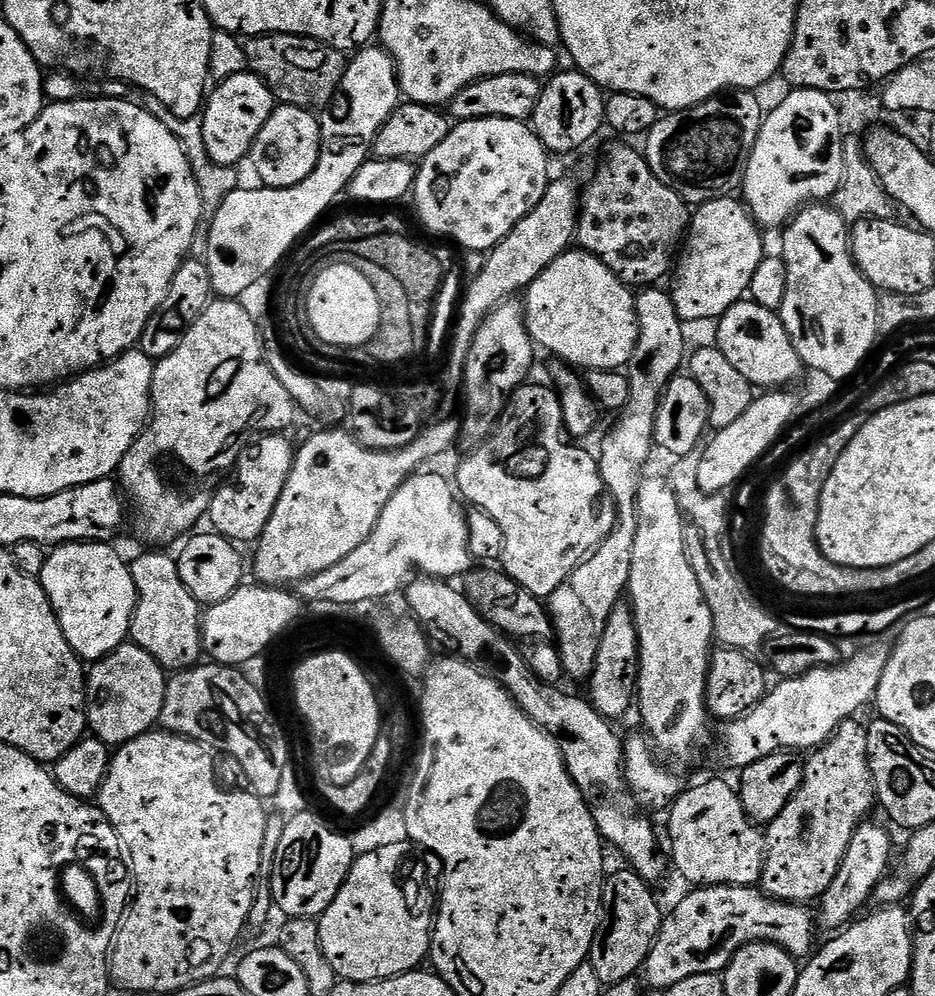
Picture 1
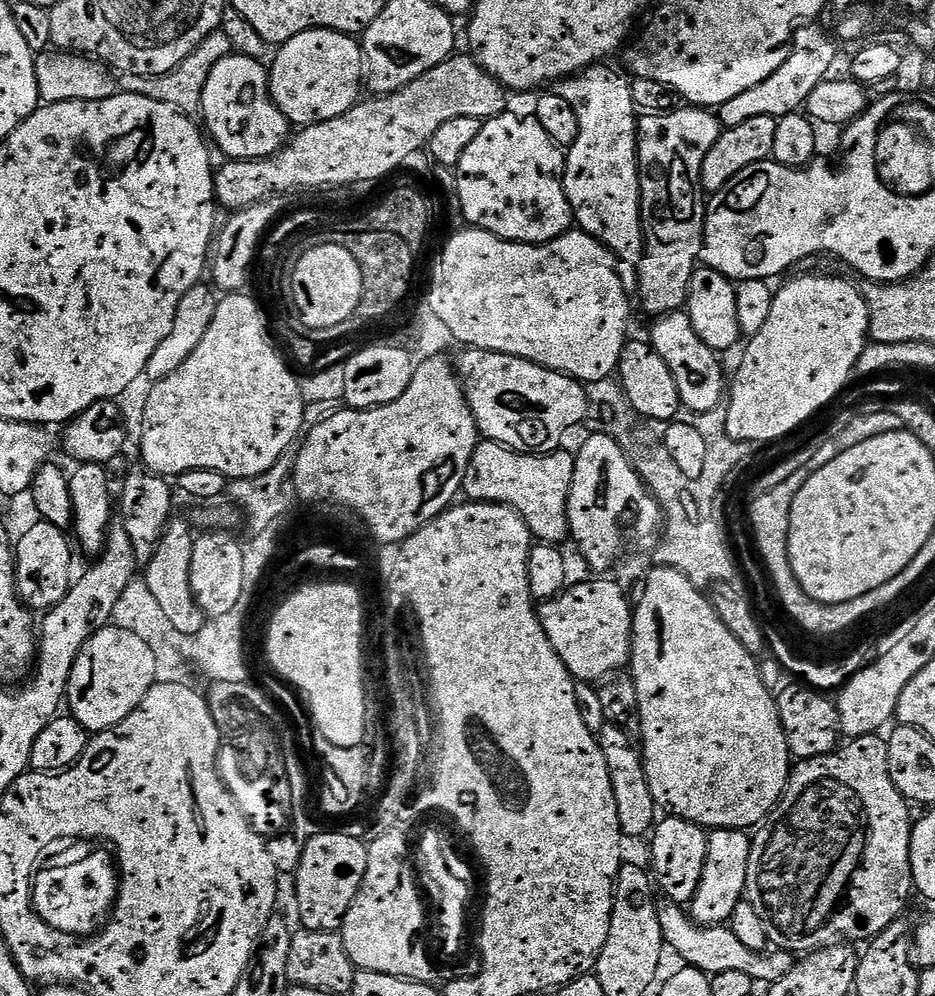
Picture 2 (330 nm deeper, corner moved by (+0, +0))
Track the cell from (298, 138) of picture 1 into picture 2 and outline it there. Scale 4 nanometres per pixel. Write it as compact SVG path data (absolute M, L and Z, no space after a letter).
M233 54L222 58L222 62L210 70L210 78L206 78L199 115L204 116L203 127L206 132L208 127L211 143L216 143L228 160L265 160L280 151L290 139L290 125L272 101L268 68L262 65L260 60Z

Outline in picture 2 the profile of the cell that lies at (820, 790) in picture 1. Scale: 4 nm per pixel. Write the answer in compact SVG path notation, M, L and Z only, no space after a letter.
M873 734L857 736L849 739L847 743L837 747L836 751L828 756L799 761L791 769L788 784L780 795L780 801L776 803L768 819L759 825L755 833L757 836L751 837L752 849L744 887L746 899L750 902L750 906L754 906L758 918L762 918L762 926L766 926L769 945L785 952L807 954L830 944L853 942L852 940L867 942L882 930L886 930L886 926L901 919L903 912L900 911L903 910L908 895L913 895L914 892L911 872L911 834L914 820L913 817L908 817L909 801L905 800L904 795L896 789L888 773L888 741L883 735Z

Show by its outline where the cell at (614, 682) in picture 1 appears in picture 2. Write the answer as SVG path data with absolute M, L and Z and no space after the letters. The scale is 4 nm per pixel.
M605 723L598 733L602 758L606 758L606 770L610 770L610 786L614 786L614 802L618 805L618 826L625 837L647 837L658 820L654 794L650 794L650 782L646 782L644 758L637 741L617 724Z

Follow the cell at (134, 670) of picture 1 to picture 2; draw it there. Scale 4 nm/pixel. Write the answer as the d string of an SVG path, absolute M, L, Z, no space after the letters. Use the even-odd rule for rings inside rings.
M103 628L84 644L74 662L66 693L66 708L89 734L118 726L146 698L155 678L154 653L130 630ZM69 708L69 709L68 709Z

